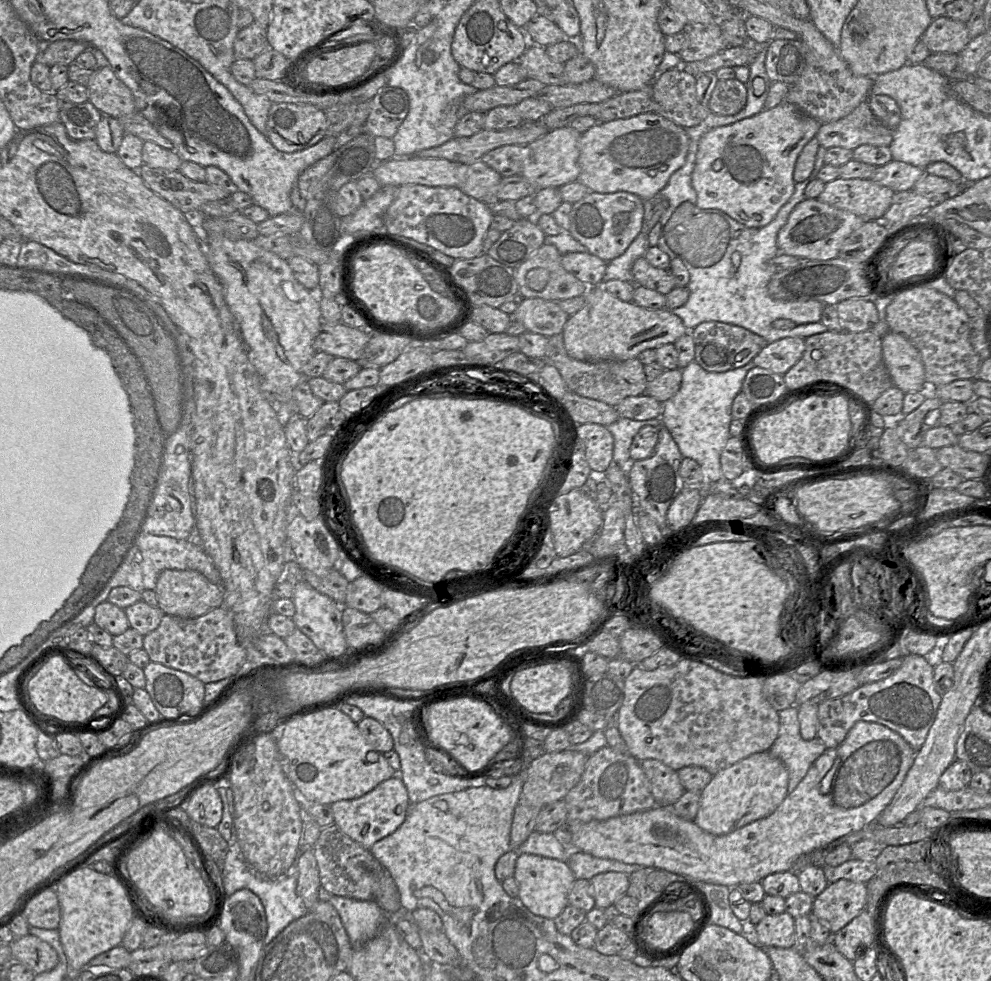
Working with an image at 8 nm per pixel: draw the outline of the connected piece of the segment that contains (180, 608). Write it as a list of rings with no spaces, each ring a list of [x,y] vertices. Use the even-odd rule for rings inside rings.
[[[164,570],[157,579],[155,592],[159,608],[169,616],[194,619],[223,607],[222,579],[221,586],[216,585],[197,571]]]

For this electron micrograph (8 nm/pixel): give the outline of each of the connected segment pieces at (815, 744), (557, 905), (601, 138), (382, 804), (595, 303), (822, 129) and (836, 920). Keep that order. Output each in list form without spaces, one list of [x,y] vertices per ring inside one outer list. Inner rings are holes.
[[[798,706],[779,712],[778,737],[768,751],[788,769],[788,794],[794,791],[814,761],[825,750],[826,746],[818,737],[809,741],[801,737]]]
[[[519,853],[514,877],[519,886],[518,899],[533,914],[554,920],[569,905],[568,895],[575,876],[567,861]]]
[[[654,112],[630,118],[598,122],[579,140],[580,174],[577,181],[590,192],[629,192],[642,200],[653,199],[666,186],[670,176],[680,169],[690,146],[685,130]]]
[[[399,774],[381,782],[359,798],[339,800],[331,804],[334,823],[352,840],[368,850],[403,824],[409,806],[408,791]]]
[[[597,285],[588,287],[584,307],[568,317],[562,336],[565,350],[573,359],[625,361],[637,358],[645,350],[674,344],[687,332],[690,331],[671,310],[649,310],[633,302],[624,302],[605,291],[602,285]]]
[[[864,101],[847,116],[834,122],[821,124],[815,138],[823,148],[841,147],[852,151],[861,145],[889,147],[893,140],[892,131],[881,123],[872,113],[867,101]]]
[[[840,879],[814,898],[812,914],[835,934],[866,907],[866,883]]]

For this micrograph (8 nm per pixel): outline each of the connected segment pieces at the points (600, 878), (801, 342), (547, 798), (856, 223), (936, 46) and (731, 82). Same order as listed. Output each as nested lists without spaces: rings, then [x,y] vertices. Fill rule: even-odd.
[[[621,872],[599,873],[590,879],[595,906],[605,909],[627,893],[629,876]]]
[[[787,337],[768,343],[753,359],[755,367],[784,375],[802,357],[805,351],[805,339]]]
[[[563,750],[554,753],[546,752],[537,759],[531,760],[527,764],[527,778],[522,788],[519,803],[530,807],[543,808],[548,804],[563,799],[579,782],[588,757],[581,752]]]
[[[804,199],[790,213],[777,236],[779,254],[802,260],[830,260],[838,257],[845,239],[865,221],[854,213],[833,207],[818,199]]]
[[[940,16],[933,19],[920,40],[931,53],[959,54],[972,37],[964,22]]]
[[[737,79],[718,80],[707,109],[716,115],[730,116],[740,112],[747,102],[747,86]]]

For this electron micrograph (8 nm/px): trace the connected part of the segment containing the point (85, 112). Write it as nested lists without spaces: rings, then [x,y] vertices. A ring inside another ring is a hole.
[[[89,101],[84,103],[60,102],[59,122],[72,140],[91,140],[96,137],[102,114]]]

